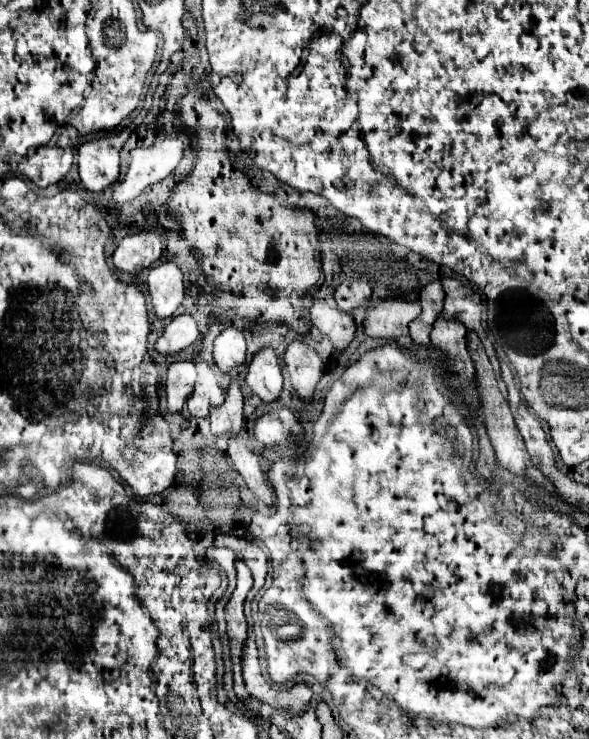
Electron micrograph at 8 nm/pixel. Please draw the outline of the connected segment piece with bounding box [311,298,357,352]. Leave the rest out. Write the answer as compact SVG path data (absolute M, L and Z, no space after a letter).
M315 298L313 306L311 306L311 322L331 340L331 344L337 352L343 352L355 338L357 326L355 326L353 316L347 312L341 312L341 310L333 310L323 300Z

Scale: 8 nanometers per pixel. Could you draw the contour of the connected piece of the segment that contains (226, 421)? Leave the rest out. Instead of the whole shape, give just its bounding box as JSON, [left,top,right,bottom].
[211,384,243,434]

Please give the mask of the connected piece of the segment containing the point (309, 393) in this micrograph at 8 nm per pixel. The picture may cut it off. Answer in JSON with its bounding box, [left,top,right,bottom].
[285,340,323,402]

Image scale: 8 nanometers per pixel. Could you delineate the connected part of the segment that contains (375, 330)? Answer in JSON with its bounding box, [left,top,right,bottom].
[365,300,421,348]

